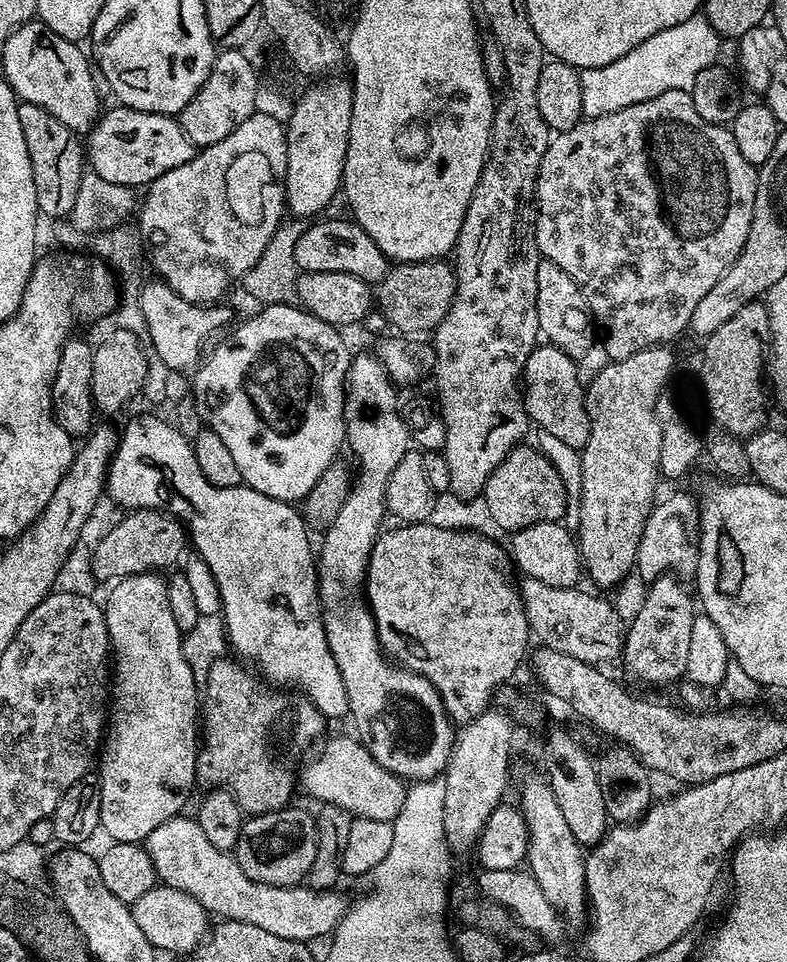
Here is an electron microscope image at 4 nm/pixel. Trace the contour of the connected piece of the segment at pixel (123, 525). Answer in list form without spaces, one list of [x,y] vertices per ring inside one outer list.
[[[137,508],[124,517],[101,538],[92,552],[92,572],[100,580],[115,582],[125,576],[137,576],[143,572],[159,573],[160,568],[179,565],[185,555],[184,547],[190,541],[179,520],[167,511],[155,508]]]

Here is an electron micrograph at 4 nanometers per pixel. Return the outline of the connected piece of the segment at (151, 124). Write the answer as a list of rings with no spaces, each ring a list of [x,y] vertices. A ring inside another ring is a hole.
[[[115,106],[109,110],[101,111],[100,119],[96,121],[91,132],[86,136],[86,160],[91,171],[96,172],[106,182],[121,184],[127,188],[136,190],[138,186],[153,184],[162,174],[190,162],[190,158],[195,156],[198,149],[195,144],[186,138],[182,130],[179,119],[176,116],[163,116],[157,112],[143,112],[123,106]]]

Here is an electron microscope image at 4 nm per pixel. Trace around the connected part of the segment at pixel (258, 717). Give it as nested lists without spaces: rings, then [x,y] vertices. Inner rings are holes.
[[[228,659],[214,662],[207,682],[202,685],[202,743],[196,758],[196,778],[201,785],[208,784],[209,789],[229,789],[248,816],[279,812],[281,808],[289,807],[291,800],[288,799],[292,791],[297,791],[298,765],[305,759],[304,751],[325,735],[326,717],[308,701],[307,696],[292,690],[277,690],[239,659]]]

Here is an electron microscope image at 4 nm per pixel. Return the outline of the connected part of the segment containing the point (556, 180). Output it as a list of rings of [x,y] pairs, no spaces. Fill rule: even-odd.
[[[666,90],[666,94],[658,94],[658,98],[634,102],[634,106],[610,114],[582,118],[570,130],[557,132],[549,139],[536,179],[536,245],[543,259],[554,262],[554,266],[562,266],[582,290],[602,344],[604,340],[604,352],[609,361],[630,358],[630,354],[638,354],[638,350],[667,345],[672,342],[668,340],[689,331],[698,302],[702,302],[714,282],[730,270],[738,254],[742,254],[742,246],[746,246],[746,234],[750,234],[754,214],[757,175],[757,165],[746,162],[738,151],[731,127],[706,122],[706,118],[694,110],[691,91]]]

